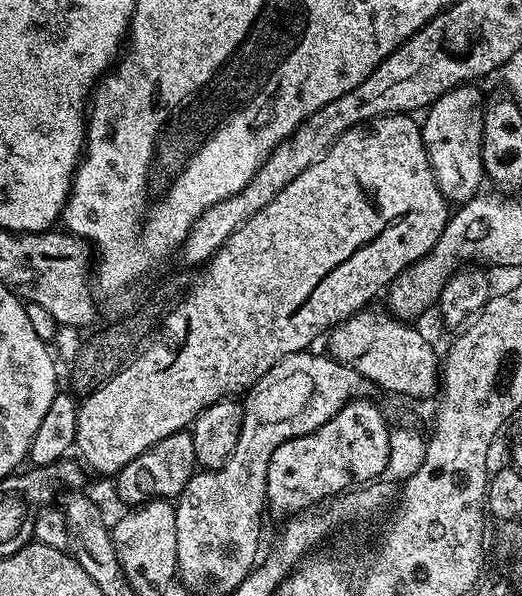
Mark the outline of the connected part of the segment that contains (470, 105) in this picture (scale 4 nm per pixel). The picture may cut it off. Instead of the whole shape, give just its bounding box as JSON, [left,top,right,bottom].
[420,84,486,204]

